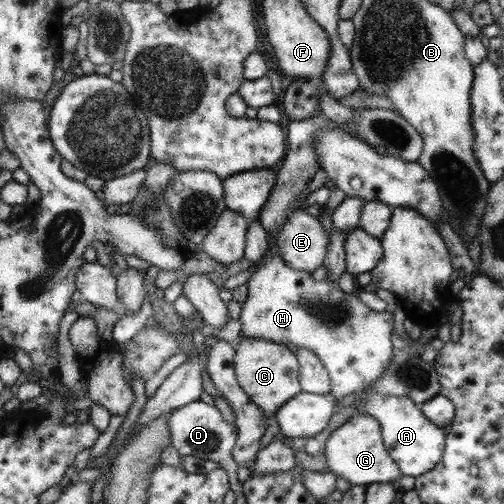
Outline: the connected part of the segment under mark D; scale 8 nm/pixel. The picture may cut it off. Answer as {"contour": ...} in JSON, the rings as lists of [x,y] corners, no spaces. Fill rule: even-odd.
{"contour":[[[197,399],[173,410],[167,420],[170,427],[170,444],[181,457],[193,456],[217,463],[221,470],[231,474],[231,488],[235,488],[237,464],[233,462],[230,452],[236,441],[236,428],[223,420],[217,407]]]}

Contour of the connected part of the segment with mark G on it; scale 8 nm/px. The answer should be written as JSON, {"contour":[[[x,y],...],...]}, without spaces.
{"contour":[[[357,412],[338,426],[323,443],[327,469],[335,476],[349,482],[349,485],[371,485],[375,483],[391,483],[402,470],[390,458],[382,442],[381,427],[376,418]]]}

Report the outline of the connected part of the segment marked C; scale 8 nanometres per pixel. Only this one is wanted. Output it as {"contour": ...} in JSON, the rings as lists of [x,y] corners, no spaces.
{"contour":[[[241,338],[234,346],[234,375],[241,390],[265,415],[273,415],[291,397],[302,392],[297,356],[287,346],[261,338]]]}

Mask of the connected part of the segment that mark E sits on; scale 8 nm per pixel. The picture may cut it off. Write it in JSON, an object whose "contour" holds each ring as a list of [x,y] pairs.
{"contour":[[[297,208],[283,220],[276,242],[286,266],[309,274],[323,264],[329,234],[323,232],[317,217]]]}

